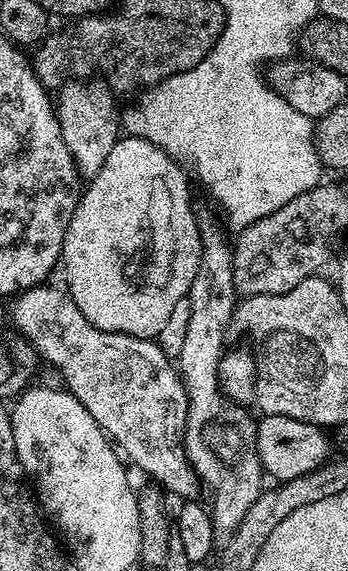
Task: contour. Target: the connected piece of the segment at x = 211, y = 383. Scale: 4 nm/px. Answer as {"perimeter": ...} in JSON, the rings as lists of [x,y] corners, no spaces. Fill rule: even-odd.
{"perimeter":[[[203,223],[202,257],[200,266],[196,270],[196,278],[188,281],[190,293],[190,317],[188,330],[184,330],[184,346],[176,357],[176,367],[182,378],[182,385],[186,388],[186,431],[182,438],[182,447],[186,449],[186,459],[198,476],[201,487],[210,491],[208,503],[211,522],[219,537],[229,538],[240,526],[240,522],[249,507],[260,498],[264,491],[264,473],[260,454],[256,450],[256,430],[258,425],[255,417],[250,417],[241,404],[231,404],[218,389],[218,364],[222,361],[226,340],[226,330],[230,330],[236,311],[236,293],[234,291],[234,253],[231,245],[226,244],[222,232],[214,224]]]}

